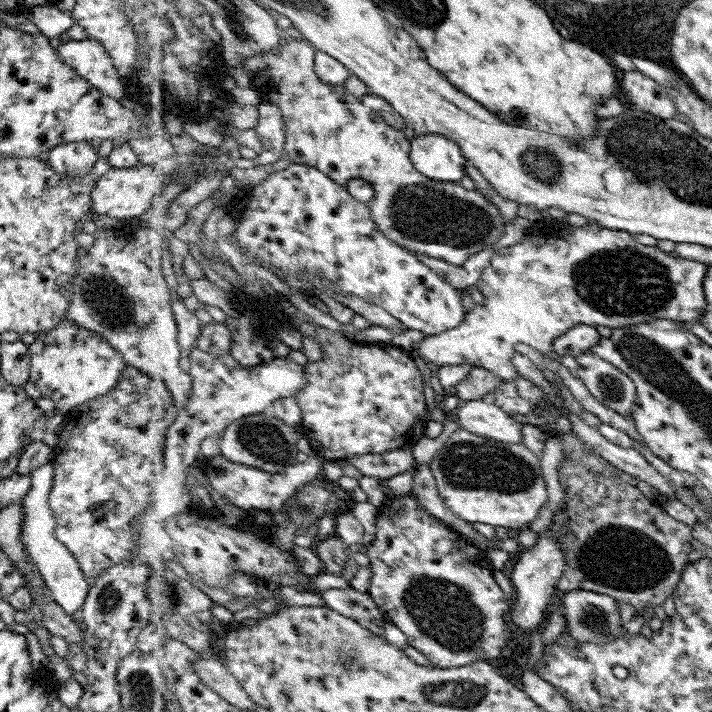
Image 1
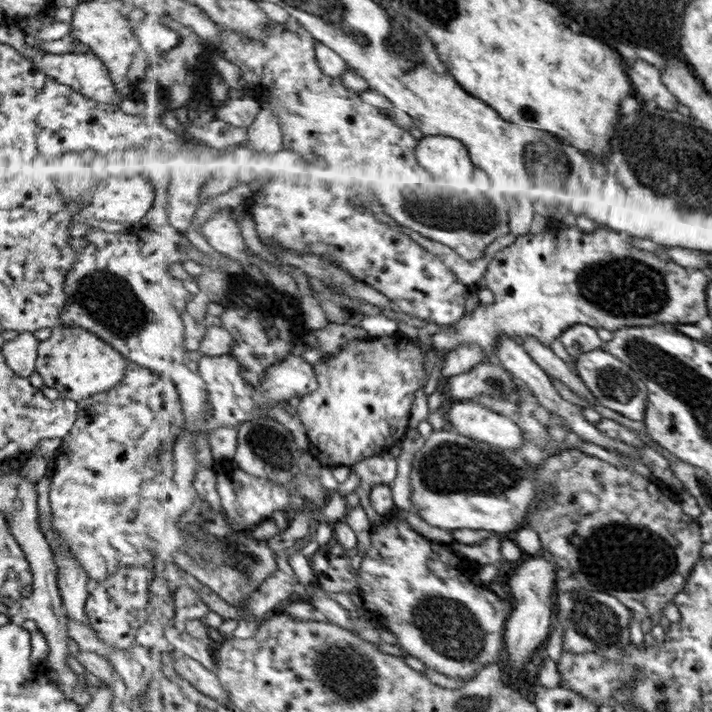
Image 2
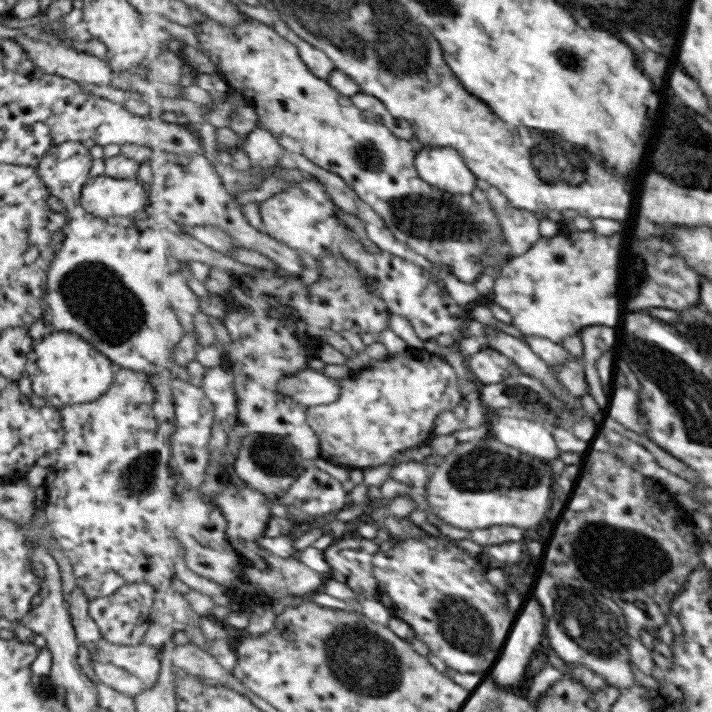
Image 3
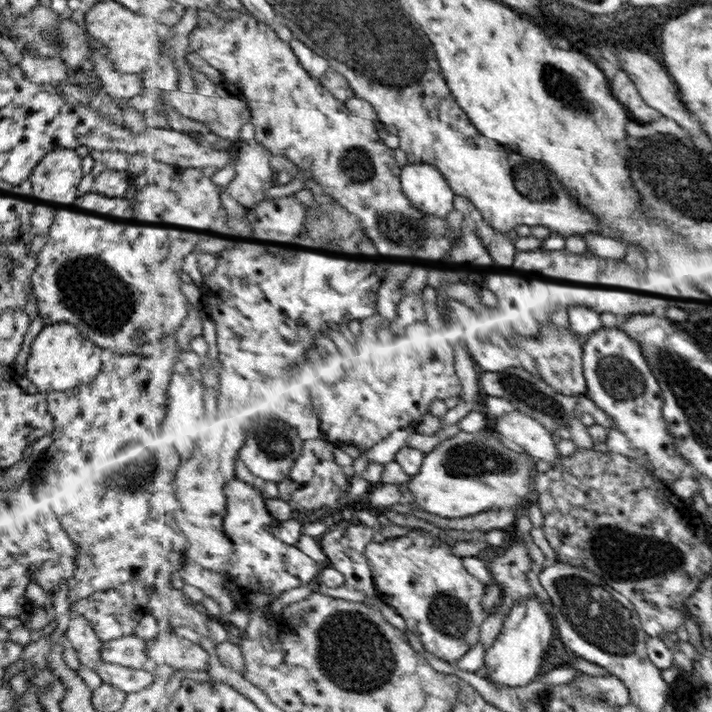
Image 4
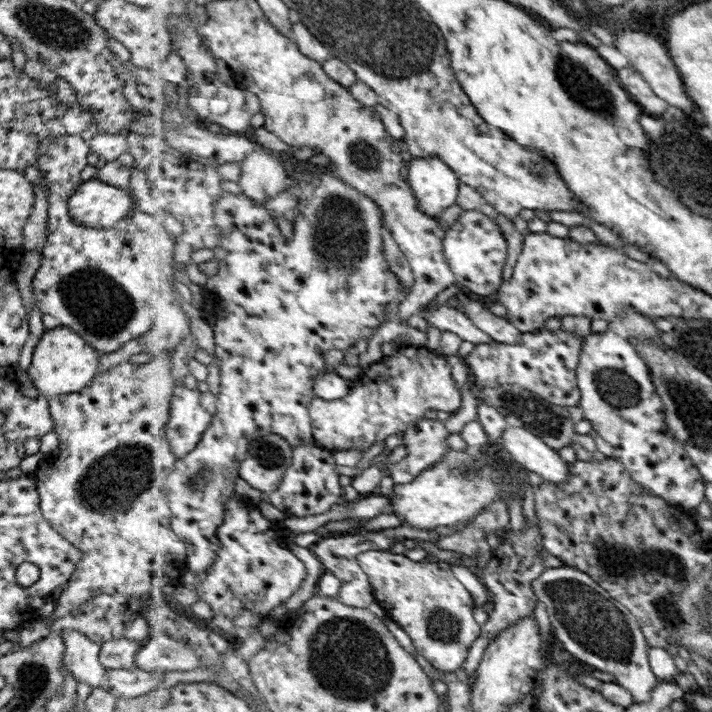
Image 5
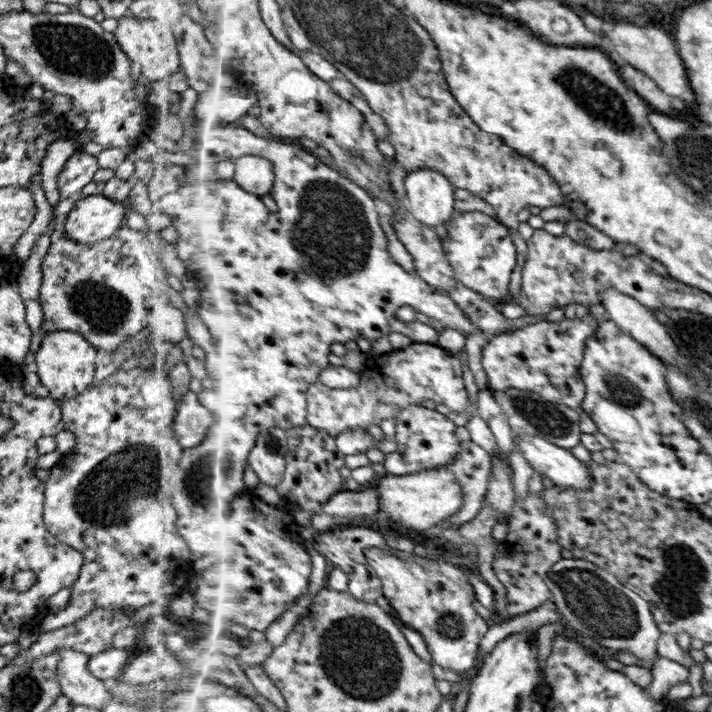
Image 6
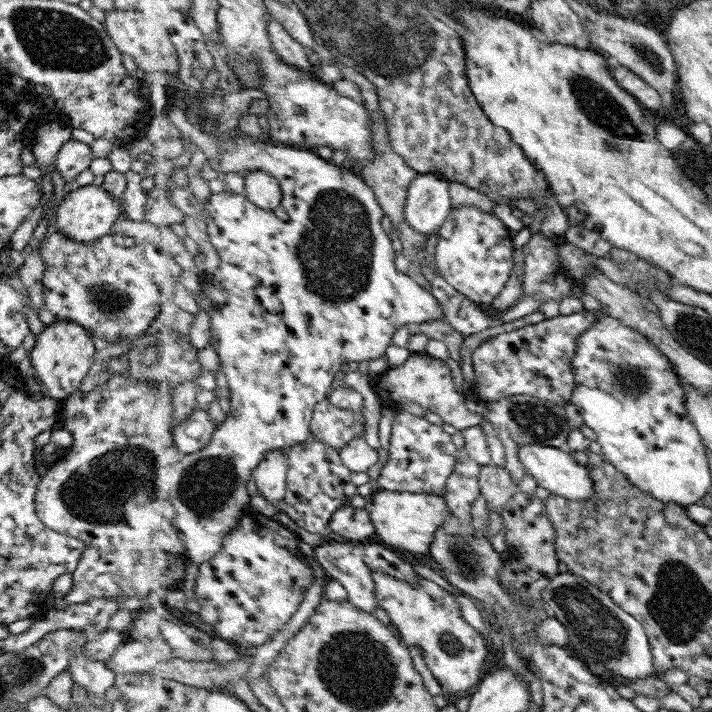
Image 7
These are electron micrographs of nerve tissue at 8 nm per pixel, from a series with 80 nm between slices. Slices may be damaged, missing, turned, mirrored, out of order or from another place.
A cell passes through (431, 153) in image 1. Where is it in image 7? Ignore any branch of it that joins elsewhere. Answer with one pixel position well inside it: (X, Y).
(430, 200)

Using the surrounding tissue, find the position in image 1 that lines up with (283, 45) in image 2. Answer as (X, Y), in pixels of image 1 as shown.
(282, 50)

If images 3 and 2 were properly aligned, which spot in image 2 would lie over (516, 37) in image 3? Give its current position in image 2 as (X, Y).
(513, 40)

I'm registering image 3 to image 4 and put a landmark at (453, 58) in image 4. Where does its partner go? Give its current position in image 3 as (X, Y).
(466, 49)

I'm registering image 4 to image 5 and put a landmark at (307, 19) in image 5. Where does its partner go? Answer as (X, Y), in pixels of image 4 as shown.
(301, 27)

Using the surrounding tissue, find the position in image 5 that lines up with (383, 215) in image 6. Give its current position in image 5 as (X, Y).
(386, 216)

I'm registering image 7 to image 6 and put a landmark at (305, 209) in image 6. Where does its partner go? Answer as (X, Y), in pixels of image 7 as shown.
(316, 221)

